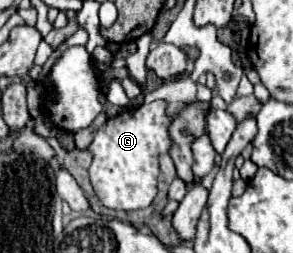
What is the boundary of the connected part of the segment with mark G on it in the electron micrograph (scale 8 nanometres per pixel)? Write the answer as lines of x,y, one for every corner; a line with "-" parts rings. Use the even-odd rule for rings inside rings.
152,101
148,105
140,105
138,109
122,111
98,129
88,147
88,151
94,155
90,165
90,183
104,207
130,211
144,209
154,201
158,155
168,153
170,149
170,121
172,119
166,115
166,103

